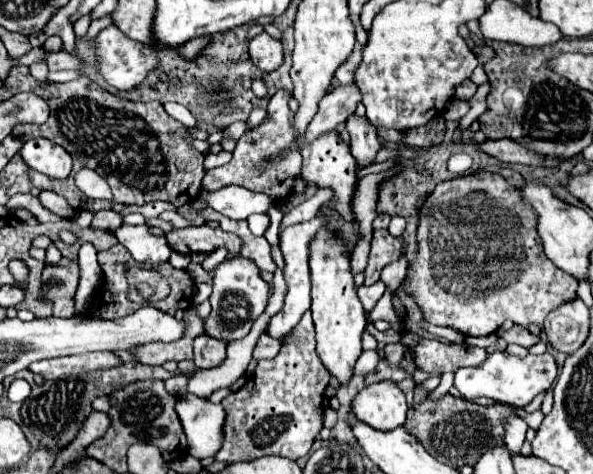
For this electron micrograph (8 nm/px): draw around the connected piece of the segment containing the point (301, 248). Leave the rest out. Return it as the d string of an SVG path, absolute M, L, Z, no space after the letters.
M318 210L318 214L308 220L308 222L300 222L300 224L294 224L290 226L288 230L282 232L282 256L284 256L284 278L286 278L286 284L288 284L288 294L286 294L286 302L284 302L284 308L272 316L270 320L270 336L274 338L282 338L284 334L288 334L302 318L302 312L310 310L310 288L312 288L312 282L310 282L310 268L308 268L308 260L310 260L310 242L314 240L316 232L328 224L328 218L322 216L322 212Z

